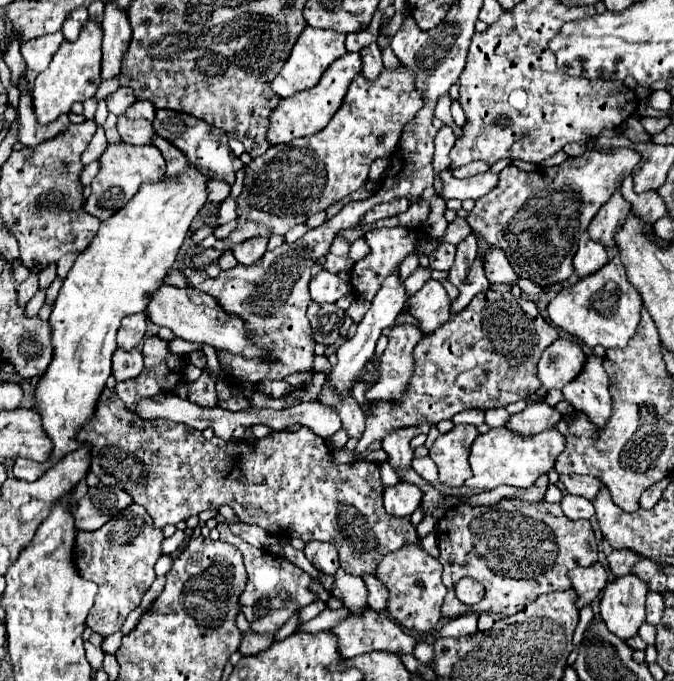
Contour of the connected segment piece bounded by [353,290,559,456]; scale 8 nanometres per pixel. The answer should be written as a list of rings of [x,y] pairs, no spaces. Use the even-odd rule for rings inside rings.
[[[497,290],[477,294],[471,304],[461,314],[453,314],[441,330],[419,340],[413,352],[417,370],[411,378],[407,398],[399,408],[391,402],[371,404],[365,434],[353,454],[363,454],[371,442],[383,440],[389,430],[425,422],[437,424],[463,410],[505,408],[511,402],[525,400],[541,388],[537,362],[543,350],[557,338],[557,328],[541,318],[535,302]]]

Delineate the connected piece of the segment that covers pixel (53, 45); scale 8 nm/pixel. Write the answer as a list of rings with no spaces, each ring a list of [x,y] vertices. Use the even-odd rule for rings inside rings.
[[[55,32],[55,34],[45,34],[41,38],[23,42],[21,44],[21,56],[23,56],[27,68],[31,68],[35,72],[43,72],[49,66],[51,56],[59,48],[61,40],[63,40],[63,34]]]

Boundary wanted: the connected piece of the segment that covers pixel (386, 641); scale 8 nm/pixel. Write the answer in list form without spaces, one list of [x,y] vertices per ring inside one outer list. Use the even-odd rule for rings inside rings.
[[[365,610],[361,614],[351,614],[345,620],[341,620],[331,632],[337,636],[337,648],[343,658],[353,658],[365,652],[393,652],[393,654],[411,654],[415,640],[407,636],[397,624],[393,624],[385,614],[375,610]]]

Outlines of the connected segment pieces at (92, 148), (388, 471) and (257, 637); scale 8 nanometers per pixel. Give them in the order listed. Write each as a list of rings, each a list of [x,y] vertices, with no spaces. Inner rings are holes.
[[[97,128],[97,132],[95,132],[93,140],[89,142],[87,150],[85,150],[85,152],[83,152],[83,156],[81,156],[81,162],[83,162],[83,166],[91,164],[93,160],[99,160],[99,156],[105,152],[105,146],[107,146],[105,132],[103,132],[103,128]]]
[[[389,462],[379,464],[379,468],[381,468],[381,482],[383,482],[383,486],[391,486],[393,482],[399,480],[399,476],[397,476],[395,470],[389,466]]]
[[[249,632],[243,636],[243,642],[239,646],[239,652],[243,656],[251,656],[251,654],[257,654],[261,650],[265,650],[267,646],[273,644],[273,638],[275,632],[269,632],[269,634],[255,634],[255,632]]]

